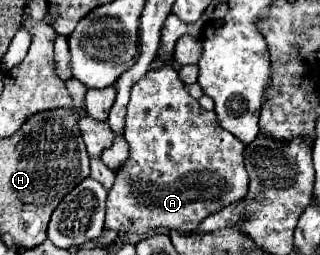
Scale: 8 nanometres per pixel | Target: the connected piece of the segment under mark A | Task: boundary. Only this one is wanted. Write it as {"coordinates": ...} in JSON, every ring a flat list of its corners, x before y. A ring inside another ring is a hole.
{"coordinates":[[172,66,150,70,132,86,124,138,130,142,128,160,116,170,114,186,106,198,106,228,116,232,146,234,154,228,192,232,200,220,220,212,246,196,248,174,244,168,244,144,220,128,212,110,202,110]]}

